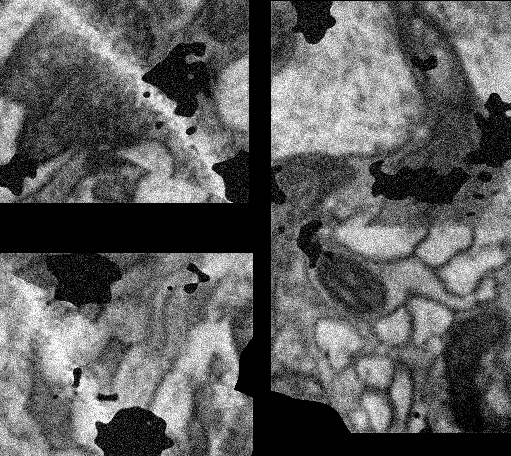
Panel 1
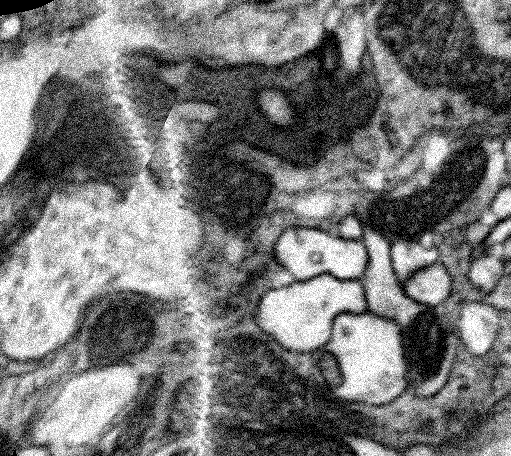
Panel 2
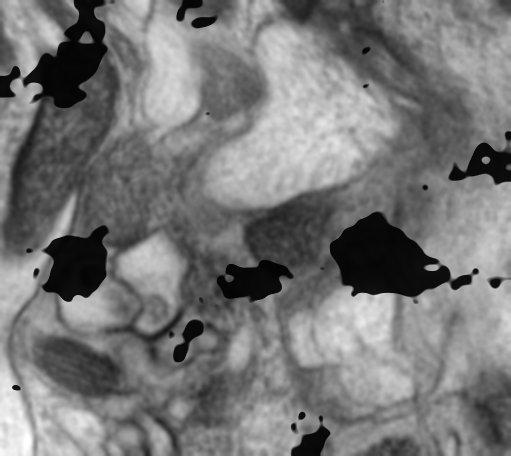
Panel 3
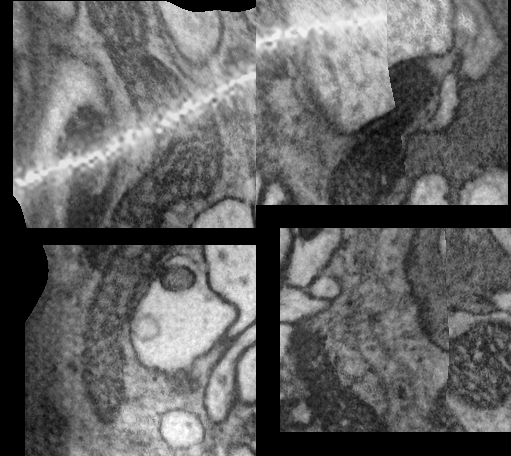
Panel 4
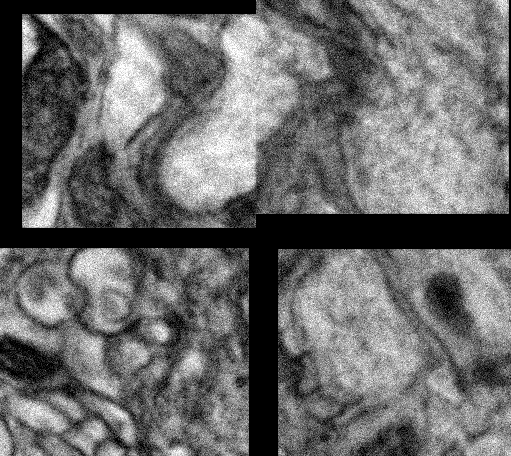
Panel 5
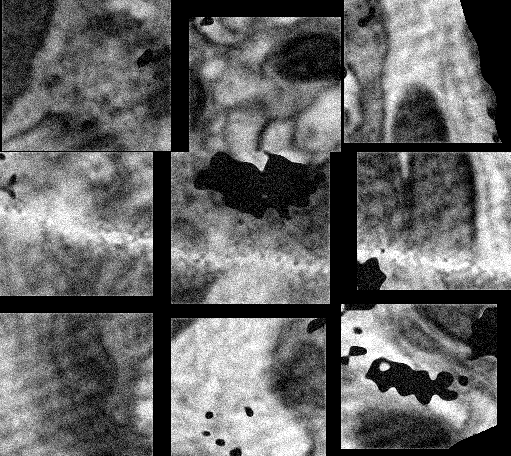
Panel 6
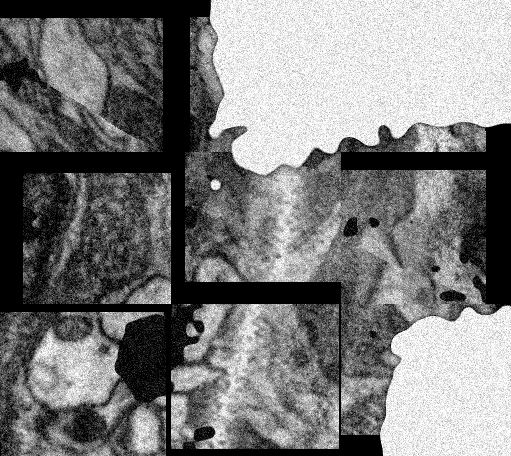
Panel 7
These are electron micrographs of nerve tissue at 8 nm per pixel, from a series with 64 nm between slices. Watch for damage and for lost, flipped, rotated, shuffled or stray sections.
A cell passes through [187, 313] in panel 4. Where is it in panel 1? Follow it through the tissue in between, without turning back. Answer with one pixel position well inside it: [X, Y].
[381, 232]

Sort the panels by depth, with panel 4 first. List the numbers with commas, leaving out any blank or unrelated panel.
4, 7, 2, 1, 6, 3, 5

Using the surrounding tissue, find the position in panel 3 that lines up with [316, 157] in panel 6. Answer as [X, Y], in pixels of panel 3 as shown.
[114, 254]

